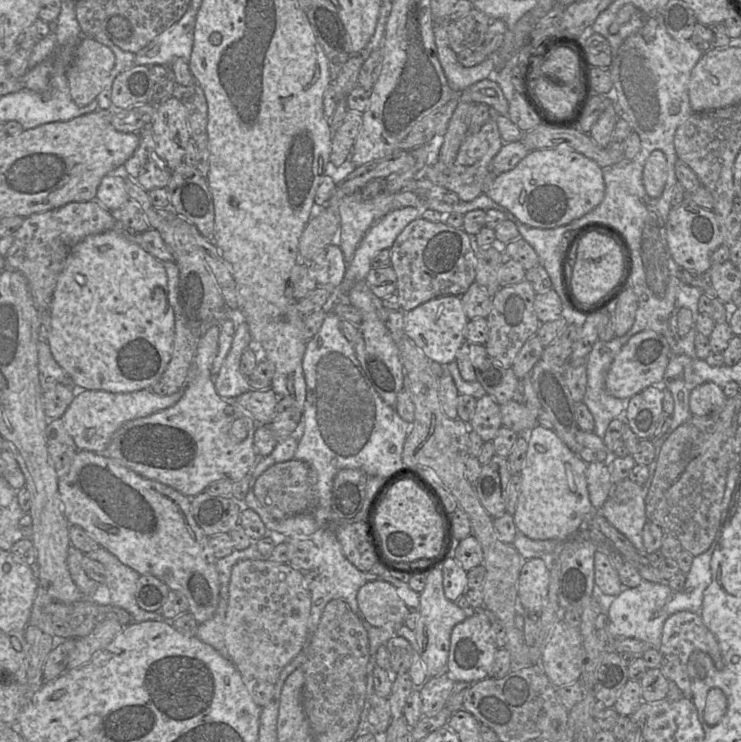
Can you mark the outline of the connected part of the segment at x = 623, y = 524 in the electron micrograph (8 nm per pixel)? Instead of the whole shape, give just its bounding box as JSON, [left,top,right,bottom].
[597,477,650,551]

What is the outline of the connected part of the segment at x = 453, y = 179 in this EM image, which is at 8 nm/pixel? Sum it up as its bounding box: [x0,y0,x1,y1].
[414,118,503,201]

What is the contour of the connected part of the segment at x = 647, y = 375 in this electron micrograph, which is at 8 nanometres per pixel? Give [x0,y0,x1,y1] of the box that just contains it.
[605,331,671,400]

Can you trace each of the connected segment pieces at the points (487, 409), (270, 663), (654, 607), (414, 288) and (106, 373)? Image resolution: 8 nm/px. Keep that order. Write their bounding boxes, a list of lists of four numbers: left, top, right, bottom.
[[468,395,502,441],[224,560,311,707],[606,543,714,648],[390,217,476,313],[45,231,175,393]]

